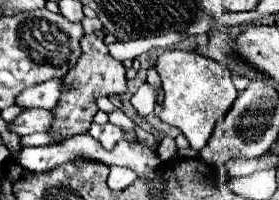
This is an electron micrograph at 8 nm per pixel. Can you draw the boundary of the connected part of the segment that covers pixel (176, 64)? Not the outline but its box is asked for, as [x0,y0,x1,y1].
[155,50,237,152]

